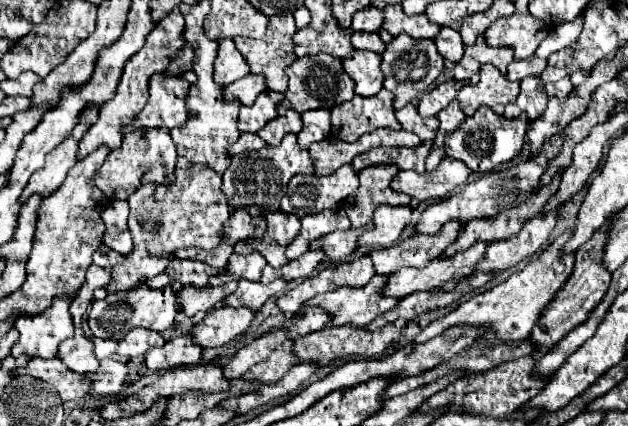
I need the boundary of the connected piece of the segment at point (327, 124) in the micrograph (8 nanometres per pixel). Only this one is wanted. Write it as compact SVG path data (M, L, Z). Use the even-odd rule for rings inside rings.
M313 109L303 113L303 129L297 135L299 145L309 149L311 143L327 139L331 133L331 113L329 109Z

